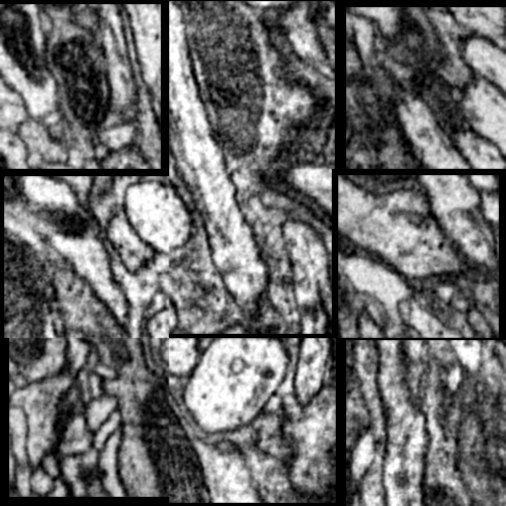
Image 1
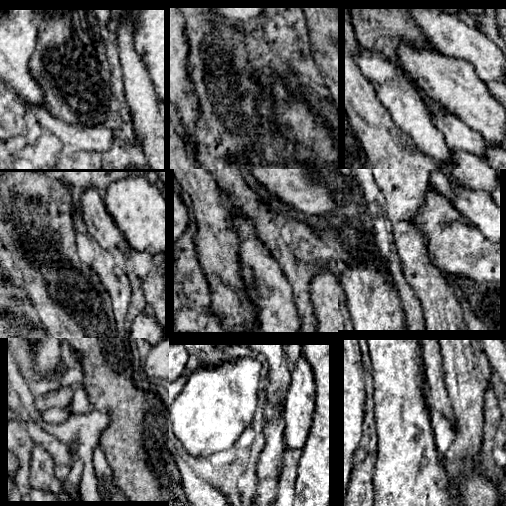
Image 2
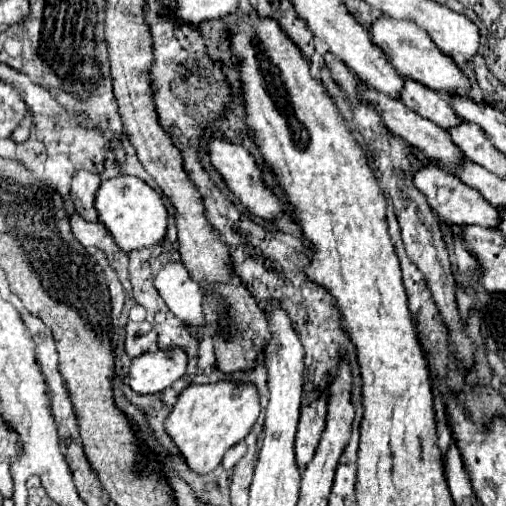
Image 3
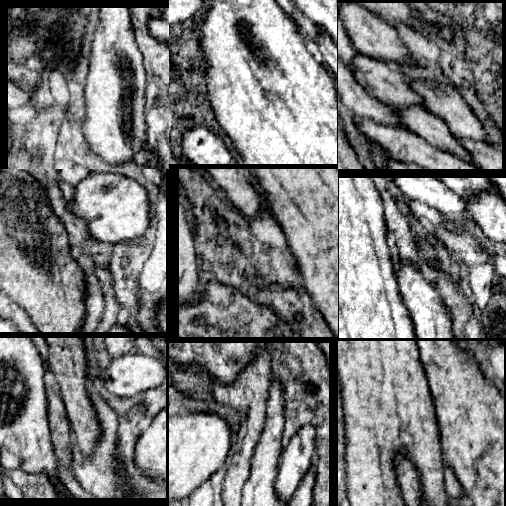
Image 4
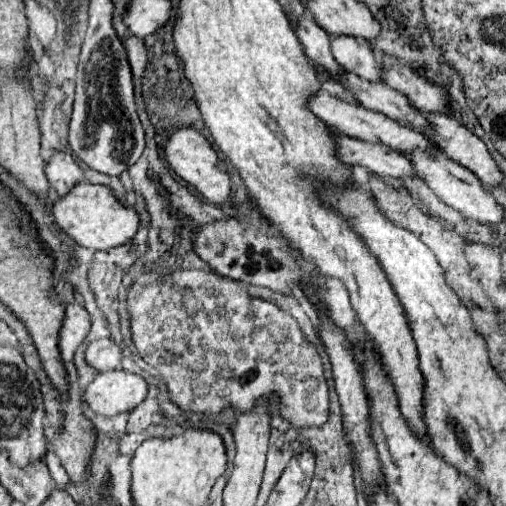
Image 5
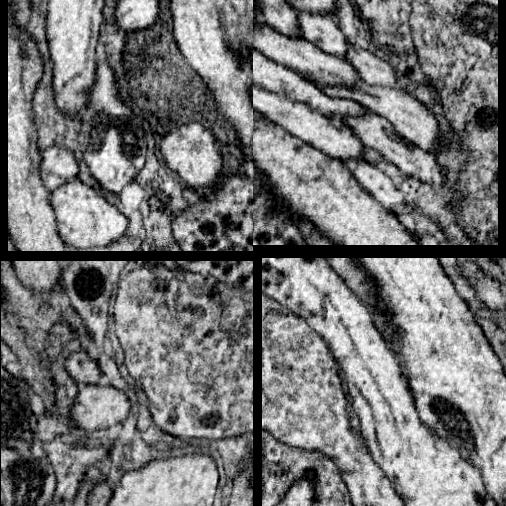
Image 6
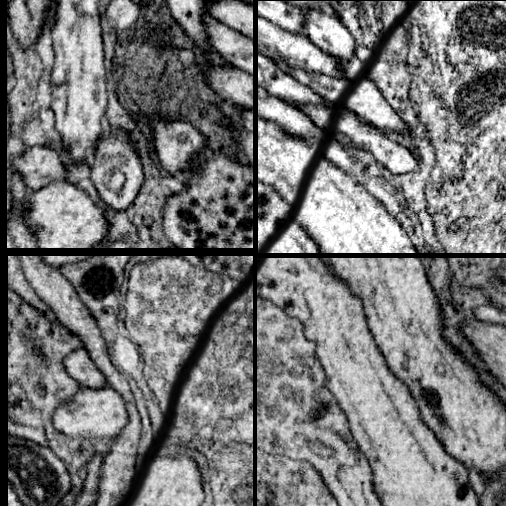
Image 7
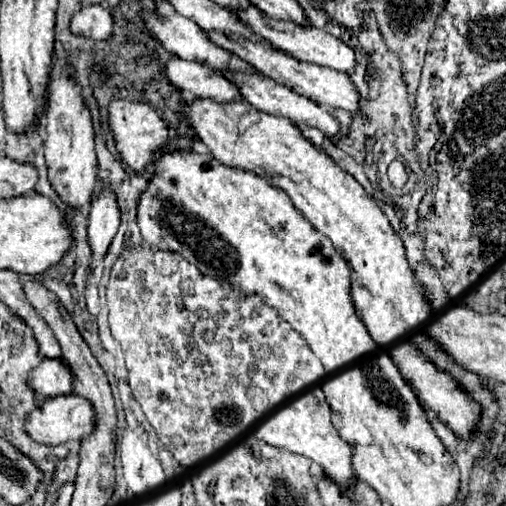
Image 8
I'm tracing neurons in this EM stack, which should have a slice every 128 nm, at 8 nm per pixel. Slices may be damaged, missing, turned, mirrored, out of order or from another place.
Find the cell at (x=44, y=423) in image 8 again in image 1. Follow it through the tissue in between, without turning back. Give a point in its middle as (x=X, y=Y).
(x=178, y=353)

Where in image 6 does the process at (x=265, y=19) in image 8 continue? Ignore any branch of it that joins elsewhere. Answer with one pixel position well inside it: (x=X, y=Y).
(x=374, y=70)

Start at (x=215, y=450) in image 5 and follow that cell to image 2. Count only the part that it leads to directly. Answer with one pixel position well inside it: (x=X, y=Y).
(x=220, y=401)

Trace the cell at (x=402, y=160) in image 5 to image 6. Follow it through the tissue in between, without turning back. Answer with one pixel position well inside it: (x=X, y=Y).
(x=330, y=135)

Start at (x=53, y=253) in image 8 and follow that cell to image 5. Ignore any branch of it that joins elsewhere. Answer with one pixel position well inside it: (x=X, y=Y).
(x=91, y=215)

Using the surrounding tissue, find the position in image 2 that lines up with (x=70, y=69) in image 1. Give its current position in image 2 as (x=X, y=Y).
(x=74, y=75)

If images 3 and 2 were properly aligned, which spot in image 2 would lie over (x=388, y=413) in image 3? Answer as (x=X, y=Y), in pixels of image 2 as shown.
(x=394, y=416)

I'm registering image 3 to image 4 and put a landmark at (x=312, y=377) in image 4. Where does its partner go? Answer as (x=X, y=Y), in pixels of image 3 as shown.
(x=321, y=372)

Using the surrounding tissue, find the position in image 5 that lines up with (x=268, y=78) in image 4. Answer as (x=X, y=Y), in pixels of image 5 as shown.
(x=269, y=84)

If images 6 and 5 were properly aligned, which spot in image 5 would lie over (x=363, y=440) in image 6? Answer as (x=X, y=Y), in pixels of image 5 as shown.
(x=354, y=436)

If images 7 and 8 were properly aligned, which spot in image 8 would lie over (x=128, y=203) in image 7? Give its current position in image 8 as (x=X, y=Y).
(x=118, y=210)

